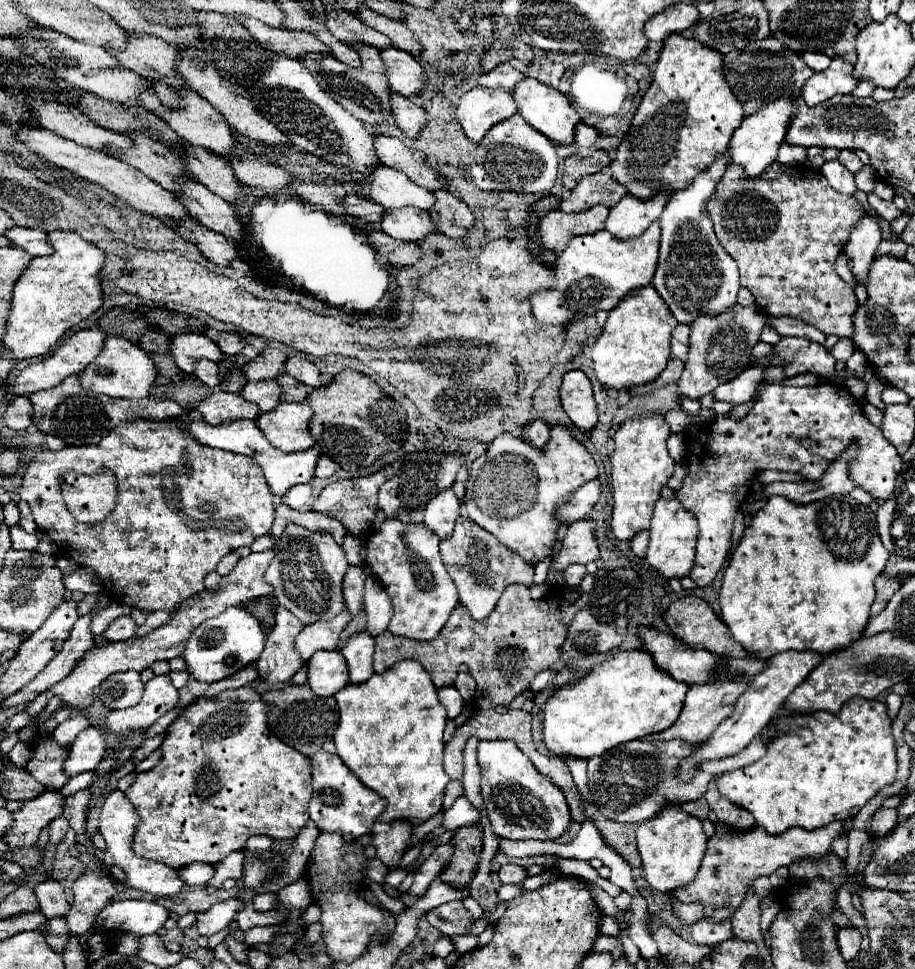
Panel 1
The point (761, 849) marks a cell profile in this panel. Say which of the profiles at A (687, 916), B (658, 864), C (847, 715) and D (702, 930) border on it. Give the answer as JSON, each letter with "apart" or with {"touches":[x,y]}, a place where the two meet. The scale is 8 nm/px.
{"A":{"touches":[691,902]},"B":{"touches":[696,873]},"C":{"touches":[796,826]},"D":{"touches":[714,921]}}

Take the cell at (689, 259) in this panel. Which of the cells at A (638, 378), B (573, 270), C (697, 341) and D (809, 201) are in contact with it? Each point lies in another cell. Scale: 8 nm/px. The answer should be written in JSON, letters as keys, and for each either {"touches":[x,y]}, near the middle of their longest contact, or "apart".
{"A":{"touches":[664,302]},"B":{"touches":[658,251]},"C":{"touches":[711,313]},"D":{"touches":[715,232]}}

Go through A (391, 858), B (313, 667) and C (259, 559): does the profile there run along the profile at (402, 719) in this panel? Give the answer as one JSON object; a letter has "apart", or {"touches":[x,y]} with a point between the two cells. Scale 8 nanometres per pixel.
{"A":{"touches":[397,819]},"B":{"touches":[342,689]},"C":"apart"}

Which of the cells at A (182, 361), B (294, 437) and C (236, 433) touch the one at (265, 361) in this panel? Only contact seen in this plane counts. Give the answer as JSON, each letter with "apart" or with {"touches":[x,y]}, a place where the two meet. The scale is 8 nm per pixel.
{"A":"apart","B":"apart","C":"apart"}

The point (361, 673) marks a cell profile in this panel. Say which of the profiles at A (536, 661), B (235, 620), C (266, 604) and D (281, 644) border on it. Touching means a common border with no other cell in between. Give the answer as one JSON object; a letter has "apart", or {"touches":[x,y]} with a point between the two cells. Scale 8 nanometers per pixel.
{"A":{"touches":[372,655]},"B":"apart","C":"apart","D":"apart"}

